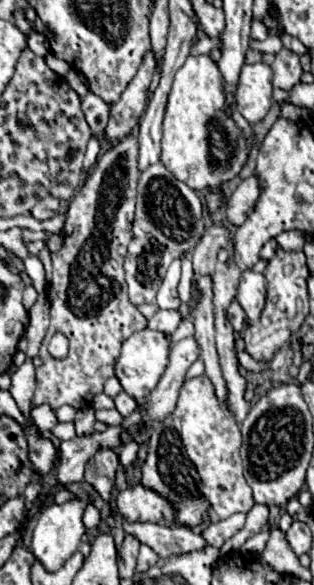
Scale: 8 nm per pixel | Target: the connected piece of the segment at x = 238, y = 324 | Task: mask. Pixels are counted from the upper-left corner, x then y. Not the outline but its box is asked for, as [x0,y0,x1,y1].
[227,302,245,332]

